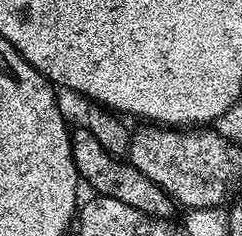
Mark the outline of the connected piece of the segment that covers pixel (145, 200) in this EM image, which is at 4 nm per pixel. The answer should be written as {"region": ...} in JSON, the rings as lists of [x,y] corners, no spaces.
{"region":[[[73,128],[70,133],[72,158],[79,180],[83,184],[85,181],[92,188],[93,194],[110,199],[122,199],[122,203],[130,203],[130,207],[138,207],[138,211],[157,219],[171,218],[174,202],[170,194],[162,191],[162,187],[158,187],[158,183],[146,179],[146,175],[139,173],[127,160],[111,157],[102,147],[102,143],[98,143],[98,139],[94,139],[94,135],[88,128],[79,128]]]}

